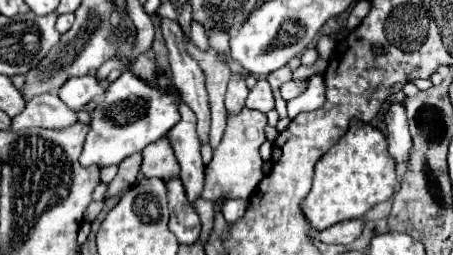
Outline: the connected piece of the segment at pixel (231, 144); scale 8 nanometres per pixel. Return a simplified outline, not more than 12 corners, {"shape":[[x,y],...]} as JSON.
{"shape":[[226,115],[202,199],[250,197],[262,181],[266,115]]}

